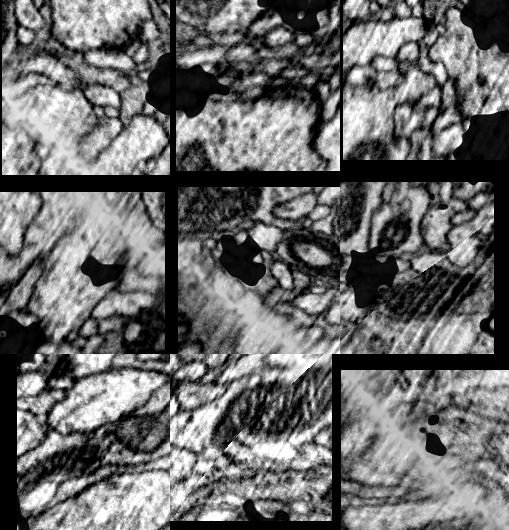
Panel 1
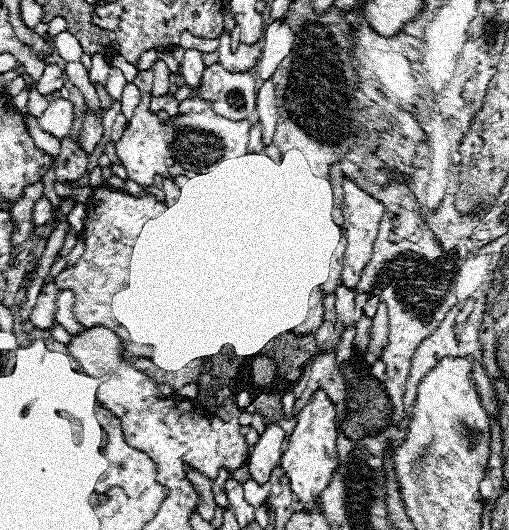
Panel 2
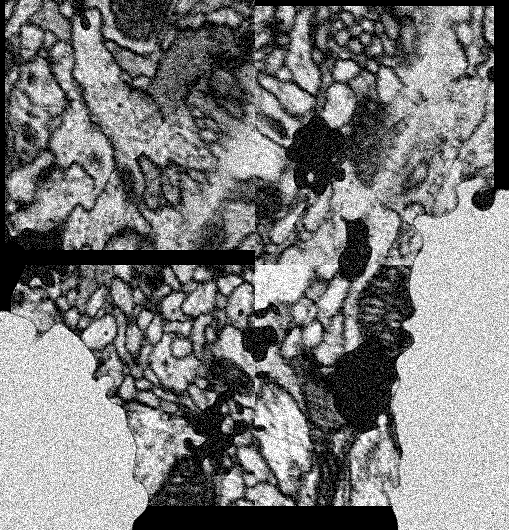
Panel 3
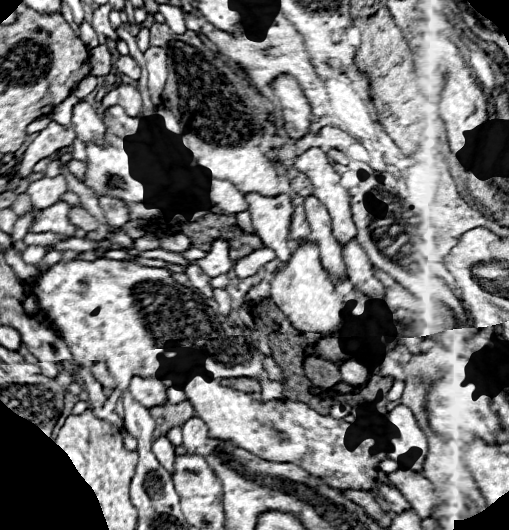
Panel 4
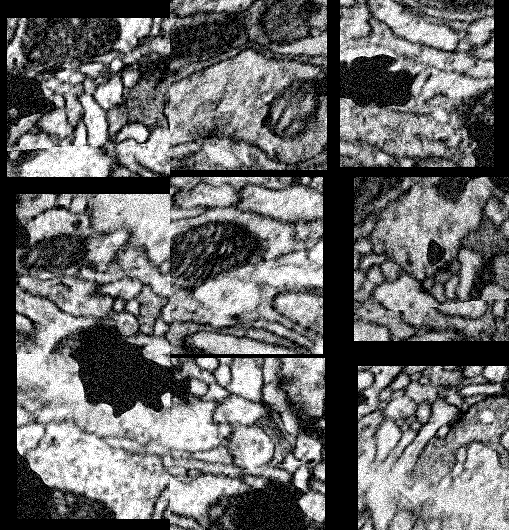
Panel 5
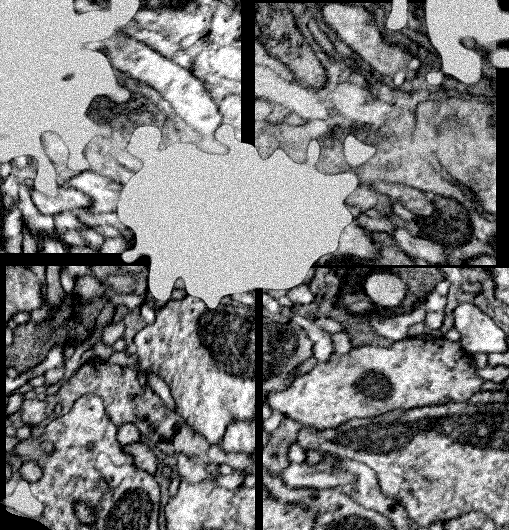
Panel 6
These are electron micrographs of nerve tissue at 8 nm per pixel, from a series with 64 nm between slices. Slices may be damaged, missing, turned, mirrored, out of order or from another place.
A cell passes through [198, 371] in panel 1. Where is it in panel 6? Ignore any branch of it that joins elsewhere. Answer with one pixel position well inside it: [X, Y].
[414, 244]

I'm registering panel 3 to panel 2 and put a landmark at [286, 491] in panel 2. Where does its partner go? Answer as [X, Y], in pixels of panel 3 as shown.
[257, 452]

